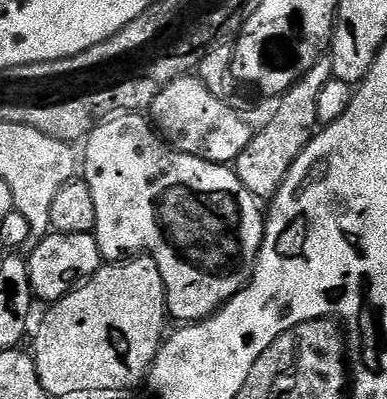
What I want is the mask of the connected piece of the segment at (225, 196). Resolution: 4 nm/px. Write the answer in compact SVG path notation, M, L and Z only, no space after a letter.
M131 111L100 121L85 138L83 153L81 149L81 177L93 191L97 206L97 247L107 263L122 261L128 255L153 258L165 283L168 314L179 323L204 321L250 281L263 242L264 210L259 210L260 202L237 179L230 164L218 165L171 148L144 114L143 118L127 112Z

